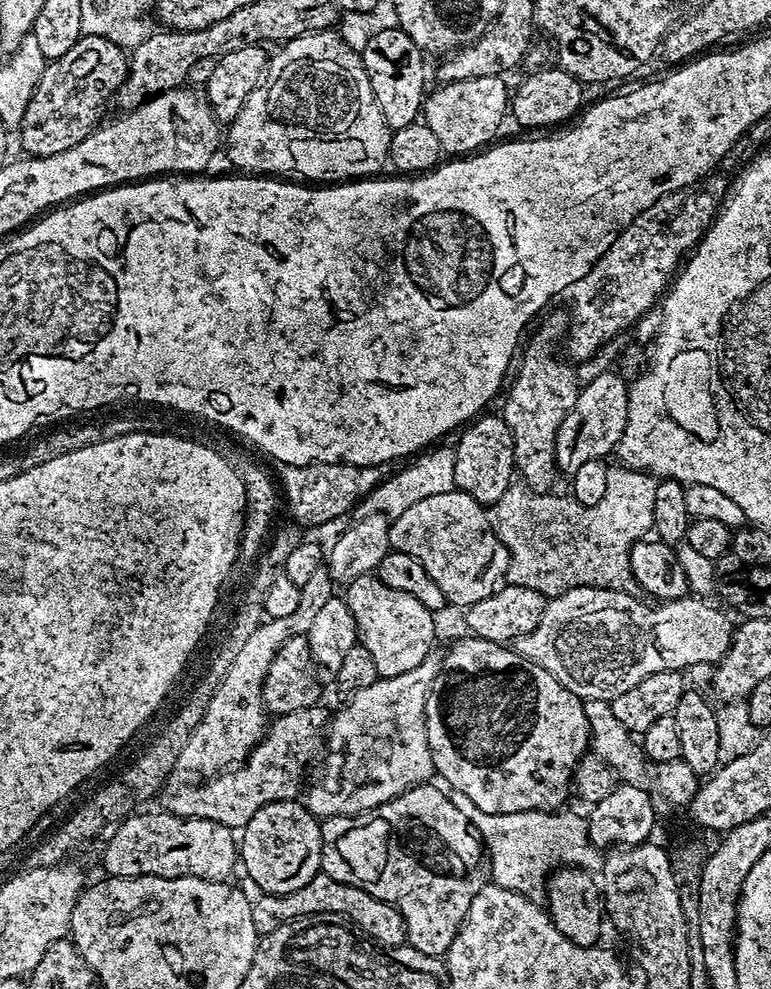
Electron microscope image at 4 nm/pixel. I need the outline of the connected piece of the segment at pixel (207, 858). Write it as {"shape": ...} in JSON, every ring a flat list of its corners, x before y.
{"shape":[[139,814,125,817,111,829,112,837,104,848,104,868,108,876,161,876,162,878,182,878,193,876,203,880,229,879,228,875,238,868,238,840,233,829,225,824,208,820,205,816,189,815,188,820,180,816,164,816,161,820,152,820,144,824]]}

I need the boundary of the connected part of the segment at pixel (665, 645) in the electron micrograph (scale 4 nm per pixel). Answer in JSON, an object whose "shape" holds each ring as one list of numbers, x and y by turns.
{"shape":[[571,588,570,591,562,593,561,596,554,596,551,597,545,603,544,605,544,613,540,616,540,621,538,622,538,626,535,630,532,632,528,632,525,636,520,637,518,641,518,648,519,651,523,652,524,656,527,658,527,660,533,660,535,664,538,666,542,666,542,670,546,670,548,673,550,673,551,676,555,678,556,681,558,681,559,684,562,686,566,686,566,690,570,690,572,692,572,695,580,697,581,700,606,700,606,701,613,701,616,699,617,696,621,696,622,694,626,694,626,690,630,690,634,686,638,686,641,684,642,681,646,677,648,677,650,674,658,674,659,672,671,672,673,674,679,673,679,668,688,668,691,666,691,664,706,664,705,666,712,666,715,664,717,660,720,659,720,657,723,656,728,650,728,645,731,642,732,634,733,634,733,621,728,621,726,617,723,616,722,613,719,612,716,608,711,608,710,605,707,604,708,600,704,598,681,598,678,600,666,600,663,602,649,602,647,599,639,600,639,595,633,594,631,592,616,592,613,588]]}

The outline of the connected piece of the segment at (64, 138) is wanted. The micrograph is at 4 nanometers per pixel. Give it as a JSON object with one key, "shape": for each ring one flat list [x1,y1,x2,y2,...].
{"shape":[[80,35,78,42,74,42,74,46,70,46,70,50,66,50,66,54,62,54,62,58,47,61,45,69,42,70,42,76,38,79,37,85,44,84,44,88,48,88,48,124,44,124,44,120,40,120,40,124,36,124,36,120,32,120,32,112,36,112,36,108,26,106,25,114,28,115,28,120,21,117,18,132,32,132,32,136,40,136,40,132,44,132,44,128,48,128,48,140,52,140,52,154,62,154,62,150,70,150,70,146,82,142,82,138,87,137,84,132,91,134,88,131,88,124,97,127,92,120,97,124,101,123,102,112,99,108,110,100,120,85,124,83,125,77,128,76,128,61,129,57,126,55,125,49,114,42,108,41,104,37]]}

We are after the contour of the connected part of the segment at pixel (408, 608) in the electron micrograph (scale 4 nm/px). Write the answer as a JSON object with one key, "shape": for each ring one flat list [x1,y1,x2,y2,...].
{"shape":[[374,574,354,578,347,584,346,592,359,643,370,650,370,658,374,658,381,678,406,674,406,670,414,670,423,660,429,659,436,624,432,621,434,613,426,610,418,598,410,598,410,594,402,594,402,590,386,586]]}

